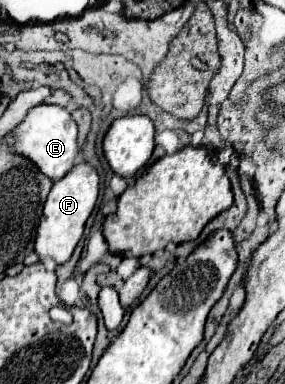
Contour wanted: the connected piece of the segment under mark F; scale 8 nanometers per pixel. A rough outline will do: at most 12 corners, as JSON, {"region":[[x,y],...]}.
{"region":[[88,162],[54,182],[34,250],[70,260],[100,192]]}

